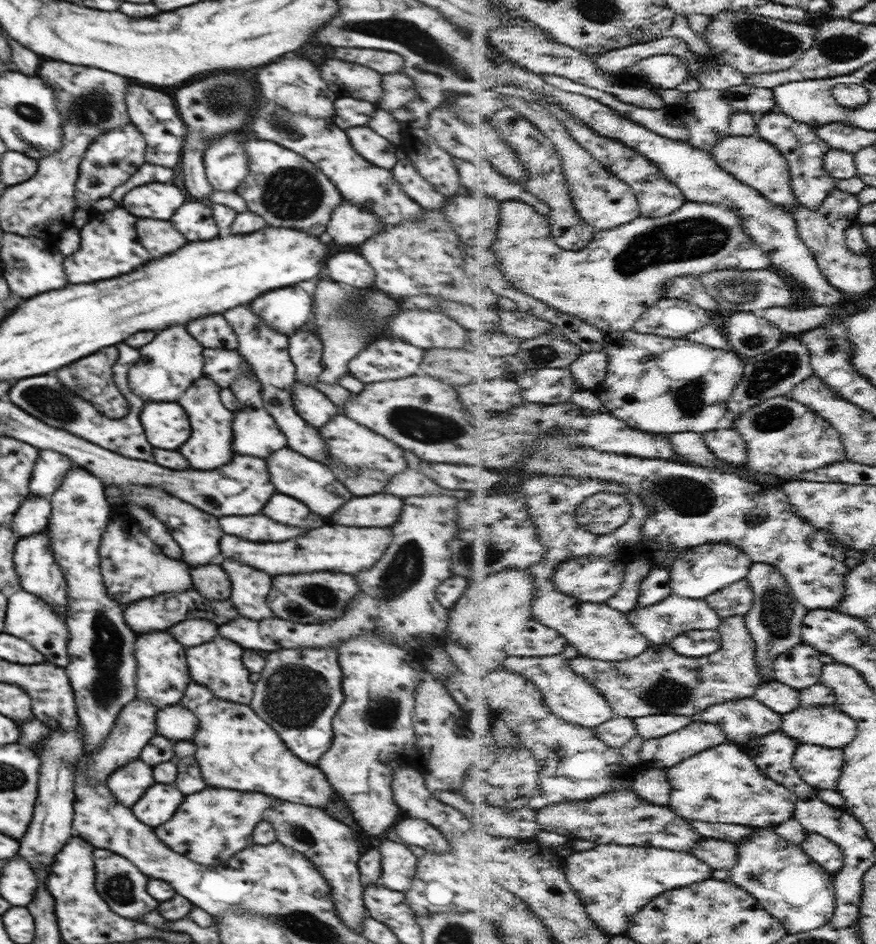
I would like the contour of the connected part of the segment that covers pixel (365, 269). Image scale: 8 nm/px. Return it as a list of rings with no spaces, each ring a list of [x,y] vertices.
[[[340,252],[330,256],[330,260],[326,260],[326,268],[330,270],[330,278],[340,284],[344,282],[356,288],[366,288],[374,282],[374,270],[362,256],[354,252]]]

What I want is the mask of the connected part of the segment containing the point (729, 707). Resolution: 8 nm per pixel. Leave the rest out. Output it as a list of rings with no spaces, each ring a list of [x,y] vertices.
[[[750,697],[715,704],[697,714],[695,720],[720,724],[728,732],[730,743],[748,744],[783,728],[785,715]]]

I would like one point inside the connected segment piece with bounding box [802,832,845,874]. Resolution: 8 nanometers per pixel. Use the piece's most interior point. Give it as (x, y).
(825, 851)

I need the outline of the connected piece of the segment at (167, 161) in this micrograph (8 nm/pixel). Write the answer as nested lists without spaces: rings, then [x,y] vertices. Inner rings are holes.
[[[132,86],[126,96],[127,113],[131,123],[142,133],[146,141],[145,163],[171,169],[180,162],[187,126],[174,102],[170,96],[142,86]]]

